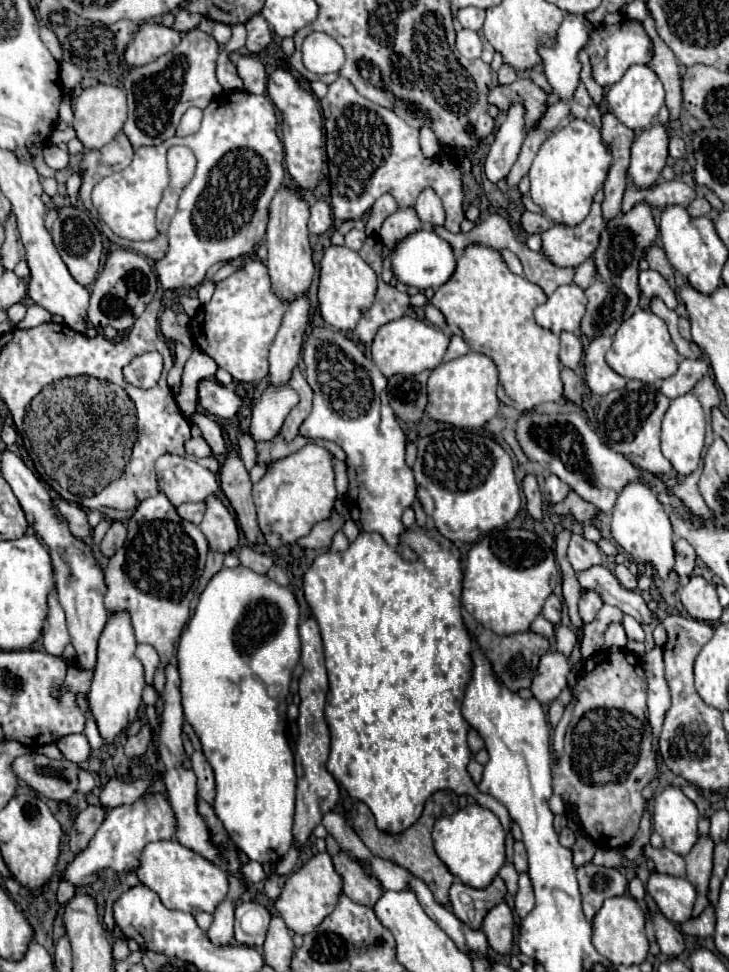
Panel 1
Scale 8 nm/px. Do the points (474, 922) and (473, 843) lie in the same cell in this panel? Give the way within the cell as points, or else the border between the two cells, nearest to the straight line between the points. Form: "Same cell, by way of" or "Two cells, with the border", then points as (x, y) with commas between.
Two cells, with the border (456, 880), (466, 884), (466, 886), (470, 886), (470, 888), (483, 890), (499, 875)

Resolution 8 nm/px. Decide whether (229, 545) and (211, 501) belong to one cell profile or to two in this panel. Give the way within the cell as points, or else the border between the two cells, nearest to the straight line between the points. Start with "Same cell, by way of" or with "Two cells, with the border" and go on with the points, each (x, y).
Same cell, by way of (229, 524)

